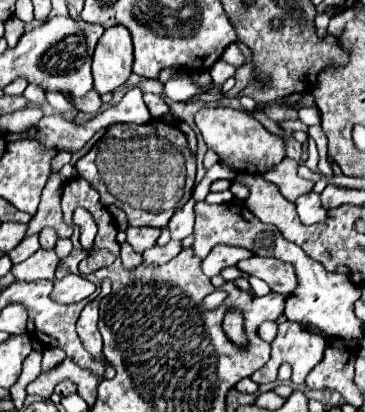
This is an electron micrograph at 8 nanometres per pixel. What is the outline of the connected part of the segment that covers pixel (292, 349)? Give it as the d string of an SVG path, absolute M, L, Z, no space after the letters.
M284 321L278 325L278 335L272 341L270 361L250 375L256 383L272 383L278 379L278 367L282 363L292 365L292 381L302 385L310 369L320 363L324 355L324 337L302 329L298 323Z

